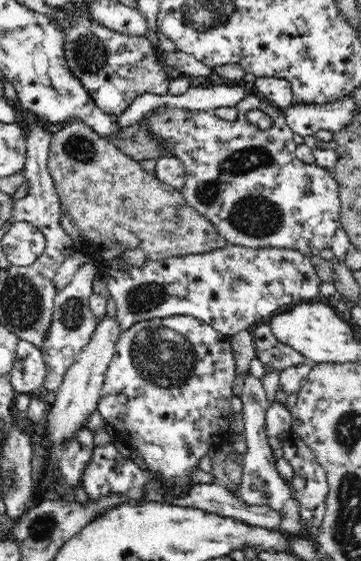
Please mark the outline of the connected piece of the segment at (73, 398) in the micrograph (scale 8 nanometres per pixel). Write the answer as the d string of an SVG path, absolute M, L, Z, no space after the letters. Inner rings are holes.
M104 315L96 325L88 344L75 356L74 364L68 368L68 372L56 392L56 402L53 403L52 410L49 410L47 414L46 430L54 444L63 444L64 446L70 440L74 440L74 436L78 436L78 430L86 428L86 421L97 411L98 402L102 398L101 391L106 372L110 361L114 358L115 346L120 333L116 317L111 318Z

